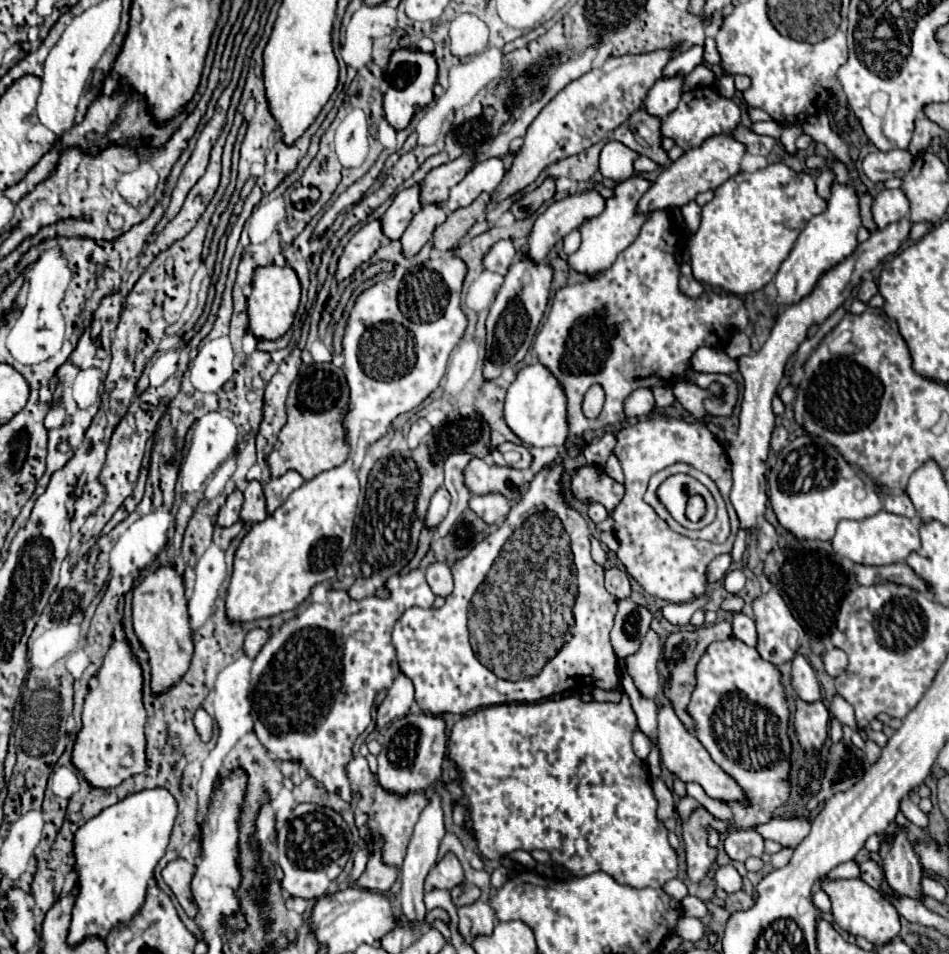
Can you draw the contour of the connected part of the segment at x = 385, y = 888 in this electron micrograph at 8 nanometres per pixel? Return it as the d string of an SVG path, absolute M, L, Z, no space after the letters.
M372 837L370 839L370 843L368 843L368 851L370 851L368 865L356 881L358 887L388 893L390 887L394 885L394 881L398 879L398 867L392 867L392 865L382 861L382 847L384 847L382 837Z

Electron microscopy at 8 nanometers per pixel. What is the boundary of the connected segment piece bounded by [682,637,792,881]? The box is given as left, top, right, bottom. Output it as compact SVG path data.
M732 637L712 643L706 655L700 659L696 667L696 689L692 693L688 711L696 721L696 737L710 753L714 763L732 775L752 799L750 807L744 807L742 803L730 803L734 811L734 823L718 821L706 809L696 809L682 825L688 877L692 881L700 881L716 861L716 849L708 847L706 843L708 825L718 833L724 833L730 827L750 829L768 822L774 809L788 801L792 769L792 745L788 739L790 709L778 667L764 661L756 649Z

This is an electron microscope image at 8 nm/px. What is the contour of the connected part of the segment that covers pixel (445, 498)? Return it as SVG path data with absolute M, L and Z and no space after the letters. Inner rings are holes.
M440 487L440 489L434 493L432 501L430 501L430 507L428 507L424 525L426 525L428 529L436 529L438 523L446 517L448 507L450 507L450 495L448 495L448 491L446 491L444 487Z

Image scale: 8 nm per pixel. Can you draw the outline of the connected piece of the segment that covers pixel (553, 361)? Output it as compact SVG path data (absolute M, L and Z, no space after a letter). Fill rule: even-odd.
M654 211L650 219L642 225L642 231L638 239L626 247L616 263L606 269L604 273L594 275L592 279L576 285L566 285L554 293L550 313L540 329L540 333L534 339L534 351L538 355L538 361L546 365L562 383L568 399L568 421L570 421L570 443L582 447L582 433L586 429L604 429L608 425L622 423L624 417L624 399L638 387L656 387L656 385L668 385L674 377L684 377L694 381L698 387L708 389L710 383L720 383L724 387L722 401L724 403L706 403L704 407L710 415L730 415L736 403L736 383L728 375L712 375L712 373L692 373L688 369L688 361L692 353L702 347L724 347L728 337L732 337L734 331L740 331L748 325L744 301L736 295L716 295L716 293L704 293L698 299L690 299L680 293L678 289L678 275L680 267L676 263L676 251L684 243L684 231L676 227L666 211ZM600 383L606 393L606 403L598 419L586 419L582 413L582 399L590 385Z

